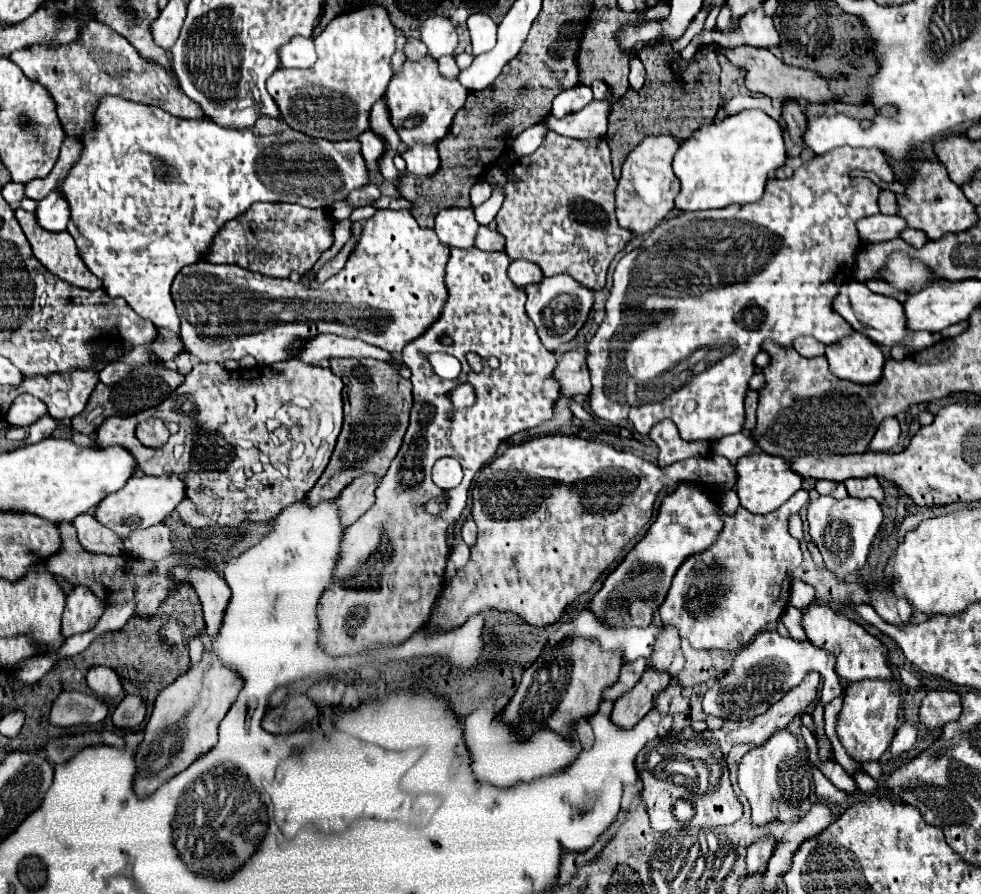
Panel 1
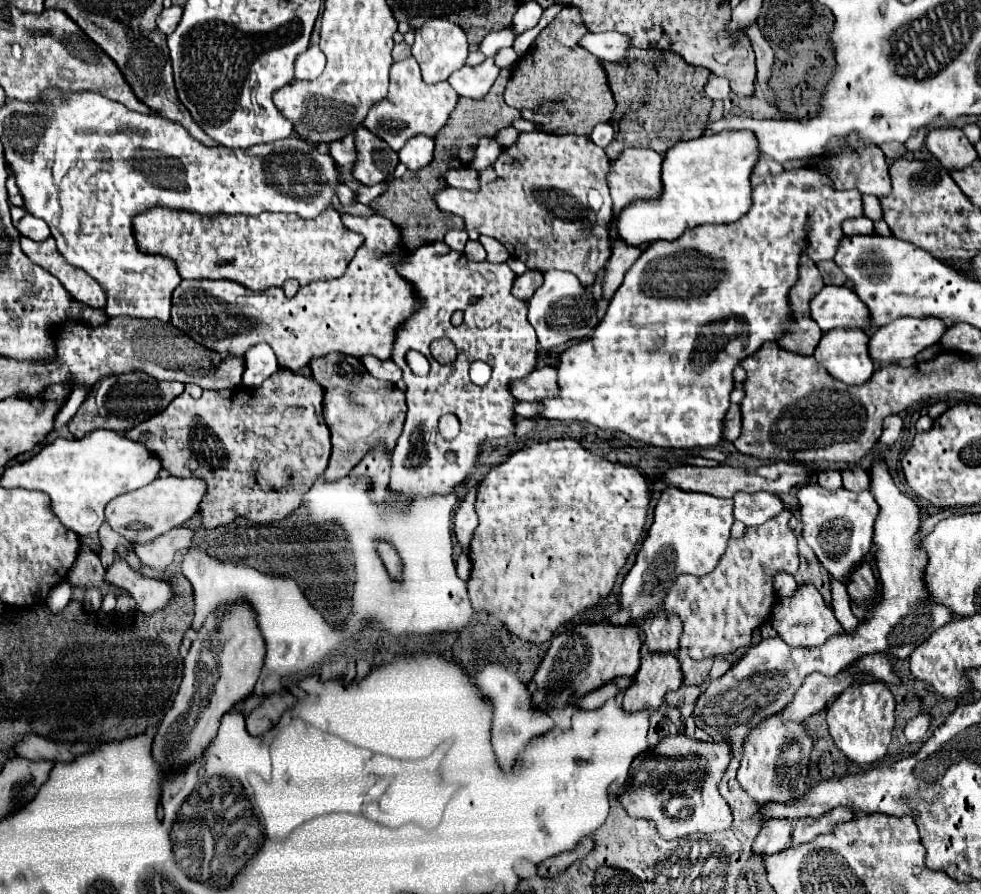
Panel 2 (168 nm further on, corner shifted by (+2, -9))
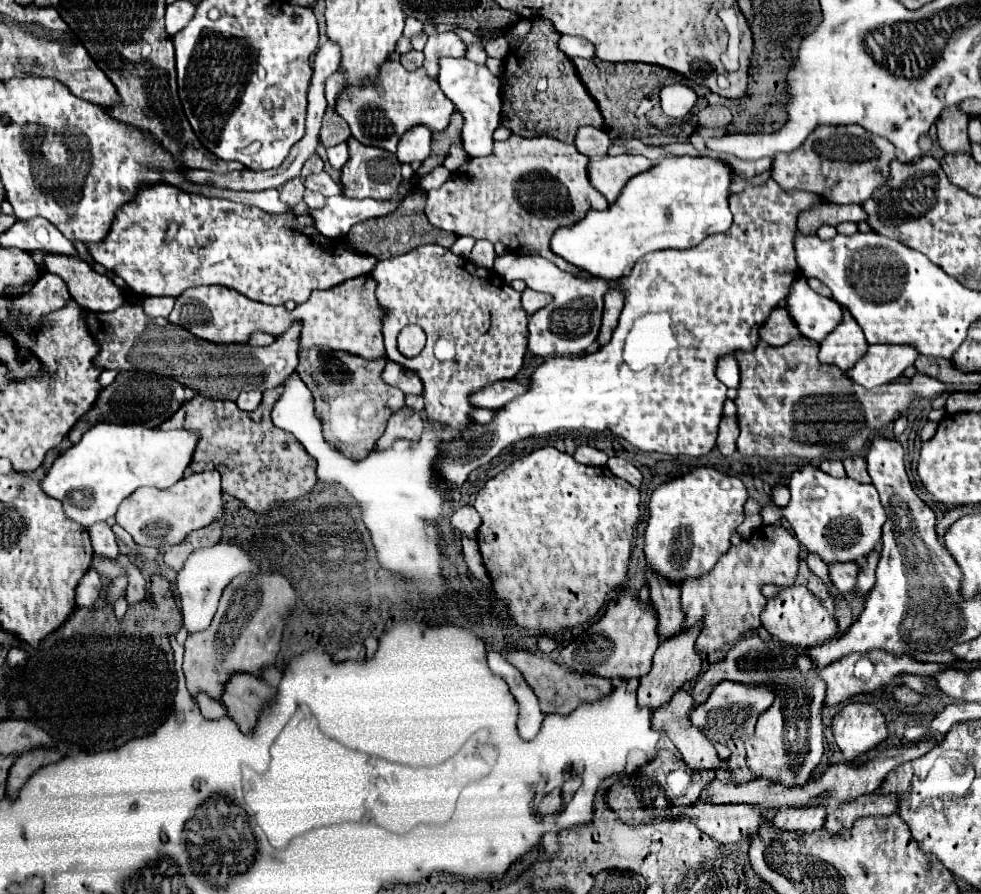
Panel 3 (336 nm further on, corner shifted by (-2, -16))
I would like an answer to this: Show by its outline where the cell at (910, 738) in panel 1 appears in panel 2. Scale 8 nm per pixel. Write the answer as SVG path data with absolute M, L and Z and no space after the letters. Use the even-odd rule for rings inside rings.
M917 715L905 725L905 739L907 743L919 743L929 729L929 715Z

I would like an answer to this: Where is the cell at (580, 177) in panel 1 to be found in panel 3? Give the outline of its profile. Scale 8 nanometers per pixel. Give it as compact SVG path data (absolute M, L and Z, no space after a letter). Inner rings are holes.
M509 136L503 142L495 142L489 156L469 158L467 162L441 188L427 192L427 220L435 228L457 236L473 236L489 242L501 240L515 254L539 254L561 270L579 276L573 266L549 250L549 238L555 228L581 220L589 210L609 208L601 192L589 184L589 158L579 154L573 144L555 138Z

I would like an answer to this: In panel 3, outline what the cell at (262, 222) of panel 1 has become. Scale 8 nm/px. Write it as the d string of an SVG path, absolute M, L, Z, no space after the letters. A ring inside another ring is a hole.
M161 182L145 184L145 188L137 192L137 200L117 210L117 218L113 220L109 236L105 236L105 240L99 240L99 244L87 244L87 248L97 264L105 266L109 272L115 272L115 276L121 276L127 286L141 296L177 298L187 288L217 284L233 288L251 300L271 306L285 304L287 300L301 304L311 296L315 288L327 290L349 278L369 274L377 264L373 256L361 256L345 250L341 240L315 242L303 232L315 232L311 226L311 218L305 214L269 214L255 206L245 206L221 198L205 198L201 194L189 194ZM171 222L175 222L177 228L173 236L169 236Z

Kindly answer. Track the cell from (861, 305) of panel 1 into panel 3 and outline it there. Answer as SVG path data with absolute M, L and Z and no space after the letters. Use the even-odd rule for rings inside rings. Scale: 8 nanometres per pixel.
M797 276L785 298L785 310L793 318L801 336L821 342L839 322L843 306L813 292L805 276Z

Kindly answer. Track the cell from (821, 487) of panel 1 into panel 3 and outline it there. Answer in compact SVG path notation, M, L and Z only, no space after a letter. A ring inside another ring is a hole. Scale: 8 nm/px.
M823 460L821 462L821 466L819 466L823 472L827 472L827 474L831 474L831 476L845 476L845 470L843 470L843 464L841 464L841 460Z

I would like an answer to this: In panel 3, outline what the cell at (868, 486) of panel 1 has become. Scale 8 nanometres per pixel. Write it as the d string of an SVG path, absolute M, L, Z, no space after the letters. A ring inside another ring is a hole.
M857 454L857 456L847 456L847 458L843 460L843 466L845 466L845 472L847 472L849 478L859 480L859 482L865 482L865 484L871 482L871 478L869 478L869 474L867 474L865 458L863 458L861 454Z

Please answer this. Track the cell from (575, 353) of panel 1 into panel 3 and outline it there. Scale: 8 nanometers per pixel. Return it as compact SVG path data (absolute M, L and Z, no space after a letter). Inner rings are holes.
M505 380L505 382L489 384L481 388L481 392L473 392L469 400L473 400L473 406L477 408L501 408L515 396L519 396L519 386L515 386L515 382L511 380Z

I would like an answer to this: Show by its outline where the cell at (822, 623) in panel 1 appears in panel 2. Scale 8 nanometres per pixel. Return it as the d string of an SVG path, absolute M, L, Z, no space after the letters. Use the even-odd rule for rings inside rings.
M801 585L791 597L783 597L775 603L771 625L777 629L781 639L793 647L819 647L833 635L843 635L845 629L835 619L833 609L825 605L821 593L813 585Z

